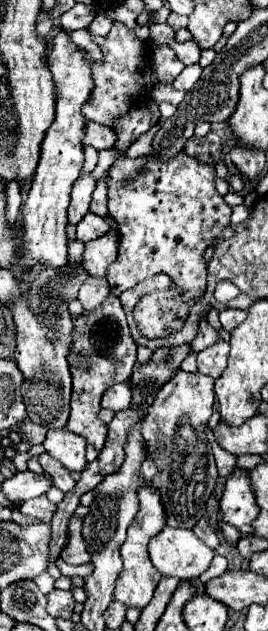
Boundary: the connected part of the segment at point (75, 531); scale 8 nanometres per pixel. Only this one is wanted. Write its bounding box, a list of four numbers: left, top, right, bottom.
[61,518,91,564]

